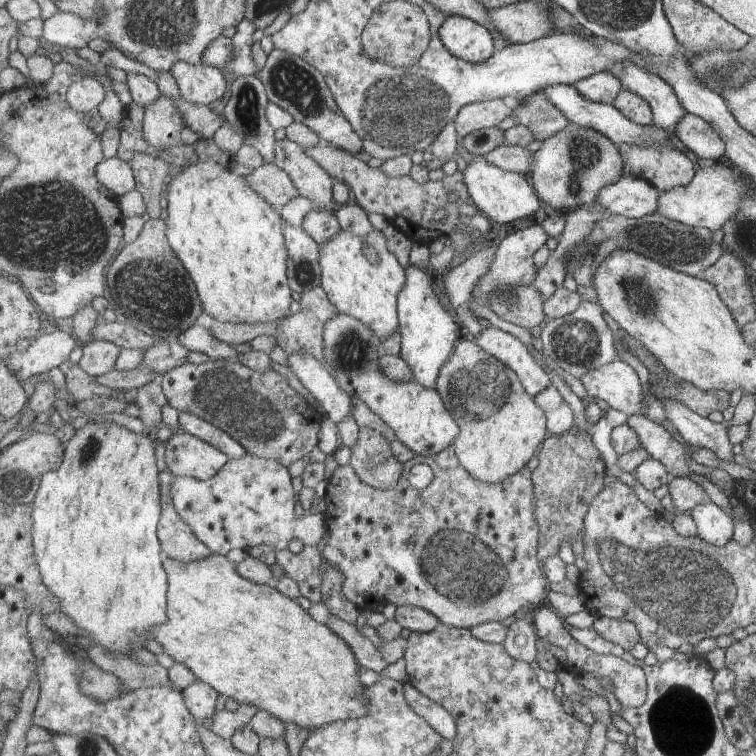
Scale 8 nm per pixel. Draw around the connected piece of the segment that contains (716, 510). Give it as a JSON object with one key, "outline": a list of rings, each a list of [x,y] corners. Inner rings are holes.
{"outline":[[[706,500],[700,503],[691,513],[697,524],[699,539],[713,546],[725,546],[732,540],[734,527],[732,518],[719,506]]]}

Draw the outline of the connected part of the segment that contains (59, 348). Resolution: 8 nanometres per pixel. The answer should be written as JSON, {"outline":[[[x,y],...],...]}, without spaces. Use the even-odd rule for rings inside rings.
{"outline":[[[60,327],[57,331],[47,334],[42,333],[37,339],[31,342],[26,349],[22,351],[15,350],[15,352],[27,352],[27,354],[23,356],[23,360],[17,358],[17,356],[11,356],[11,358],[9,358],[9,372],[19,381],[23,381],[39,373],[47,373],[51,368],[59,368],[61,363],[69,360],[71,352],[73,352],[75,348],[78,348],[79,345],[78,340],[71,333],[70,329],[65,329],[64,327]]]}

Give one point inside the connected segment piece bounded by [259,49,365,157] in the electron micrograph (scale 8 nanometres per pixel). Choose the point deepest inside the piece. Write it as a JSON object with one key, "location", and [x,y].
{"location":[299,88]}

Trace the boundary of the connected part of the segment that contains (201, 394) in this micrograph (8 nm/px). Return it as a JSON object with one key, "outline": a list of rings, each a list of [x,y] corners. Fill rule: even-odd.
{"outline":[[[234,358],[209,359],[200,365],[187,363],[171,370],[163,376],[161,384],[170,406],[177,408],[180,413],[192,412],[195,416],[208,420],[235,438],[248,453],[258,455],[260,458],[271,458],[287,467],[301,458],[309,457],[315,446],[319,445],[321,415],[307,402],[303,394],[298,394],[289,386],[289,380],[277,370],[270,369],[263,374],[247,368]]]}

